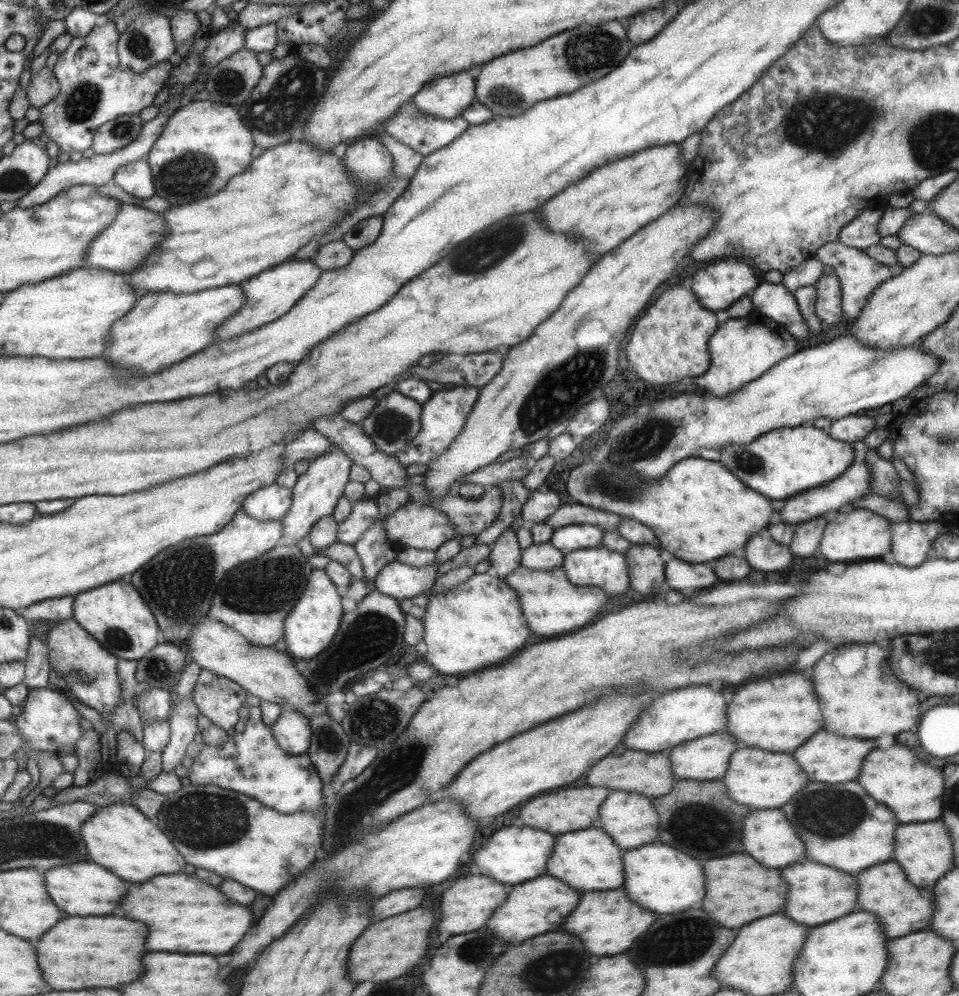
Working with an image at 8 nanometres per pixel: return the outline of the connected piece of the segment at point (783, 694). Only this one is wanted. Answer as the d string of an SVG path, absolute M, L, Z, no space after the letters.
M781 674L745 684L727 706L726 724L740 746L792 753L823 726L823 714L809 678L801 674Z

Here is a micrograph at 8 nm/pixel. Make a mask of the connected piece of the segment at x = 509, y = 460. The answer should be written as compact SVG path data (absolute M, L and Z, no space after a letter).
M511 454L461 476L461 478L456 480L455 484L451 484L451 488L454 489L463 483L473 483L485 487L486 485L494 486L496 482L506 480L520 482L520 478L523 478L529 472L534 462L535 460L531 458L520 458L519 456Z

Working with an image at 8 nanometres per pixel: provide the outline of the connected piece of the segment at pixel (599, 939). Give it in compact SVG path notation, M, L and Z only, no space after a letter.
M621 886L613 890L582 891L577 908L563 922L563 931L580 938L585 950L593 956L613 956L625 952L639 934L655 920L655 914L635 904Z

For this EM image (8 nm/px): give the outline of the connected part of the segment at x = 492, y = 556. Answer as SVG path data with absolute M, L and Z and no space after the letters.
M511 526L503 530L503 533L491 544L486 560L489 569L486 574L503 579L520 566L522 548L518 545L515 532Z

